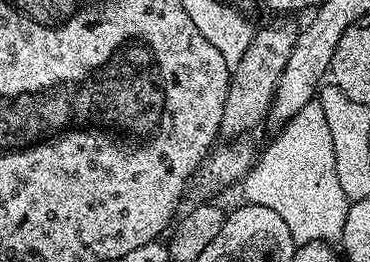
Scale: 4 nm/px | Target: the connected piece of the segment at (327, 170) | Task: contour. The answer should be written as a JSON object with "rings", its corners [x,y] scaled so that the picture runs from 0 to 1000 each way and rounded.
{"rings":[[[851,382],[822,397],[789,458],[759,485],[762,496],[719,557],[719,576],[695,592],[681,645],[649,698],[649,721],[668,775],[703,794],[735,794],[757,840],[789,885],[789,916],[805,939],[835,924],[878,924],[903,931],[916,920],[930,885],[930,840],[941,840],[949,763],[919,721],[919,691],[908,672],[908,592],[897,569],[897,500],[886,489],[886,443],[876,443],[868,385]]]}

